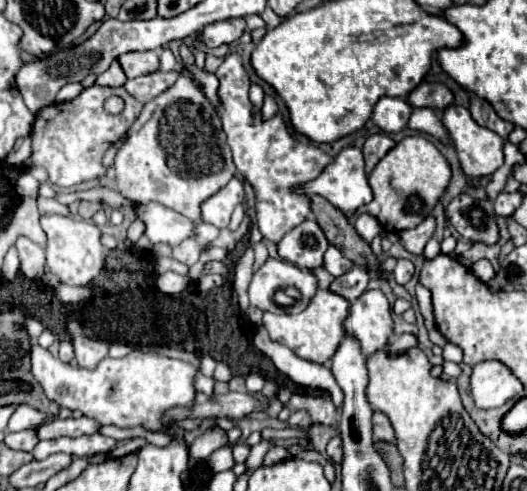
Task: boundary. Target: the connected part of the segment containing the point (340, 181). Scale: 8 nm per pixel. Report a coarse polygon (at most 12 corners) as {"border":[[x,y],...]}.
{"border":[[345,147],[297,195],[321,195],[347,219],[373,199],[363,153]]}

